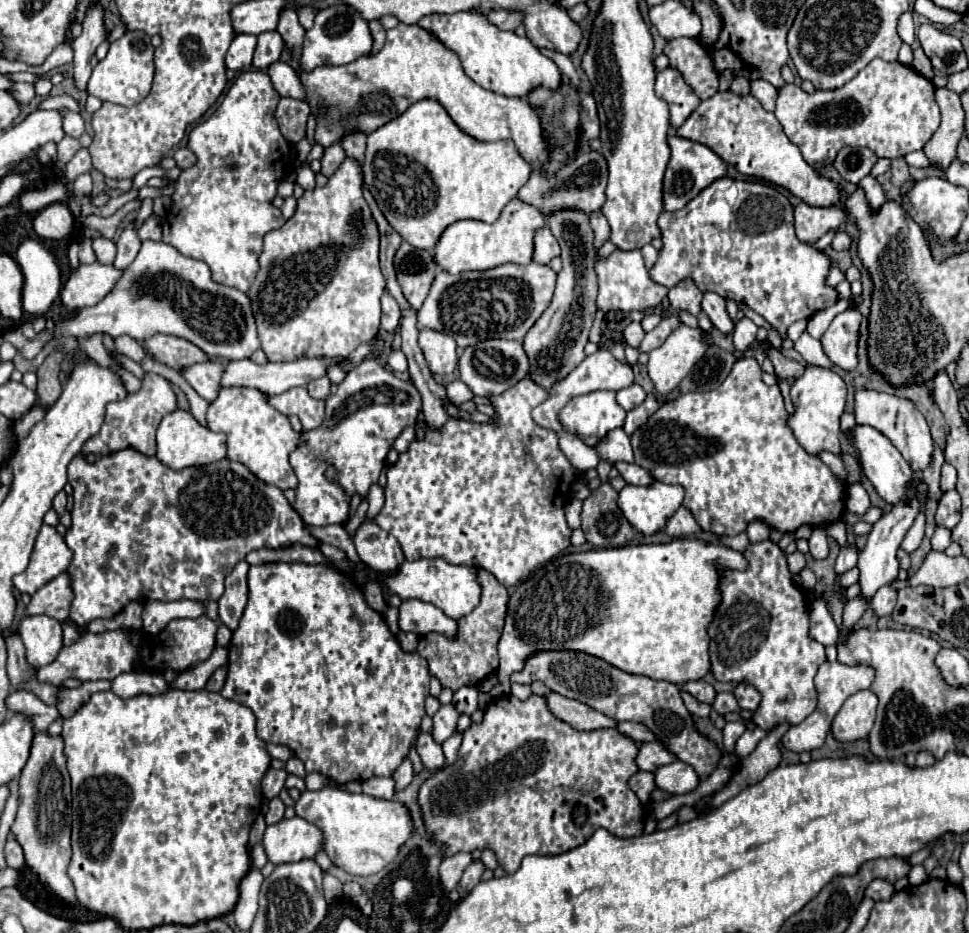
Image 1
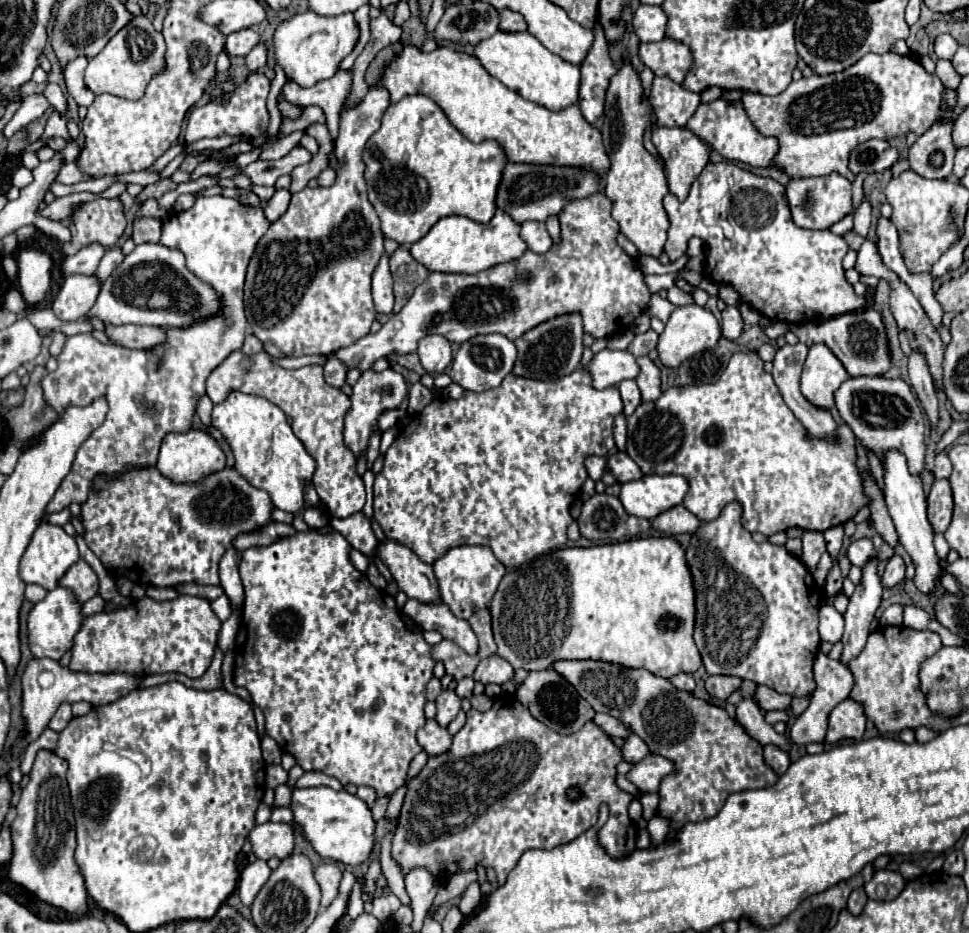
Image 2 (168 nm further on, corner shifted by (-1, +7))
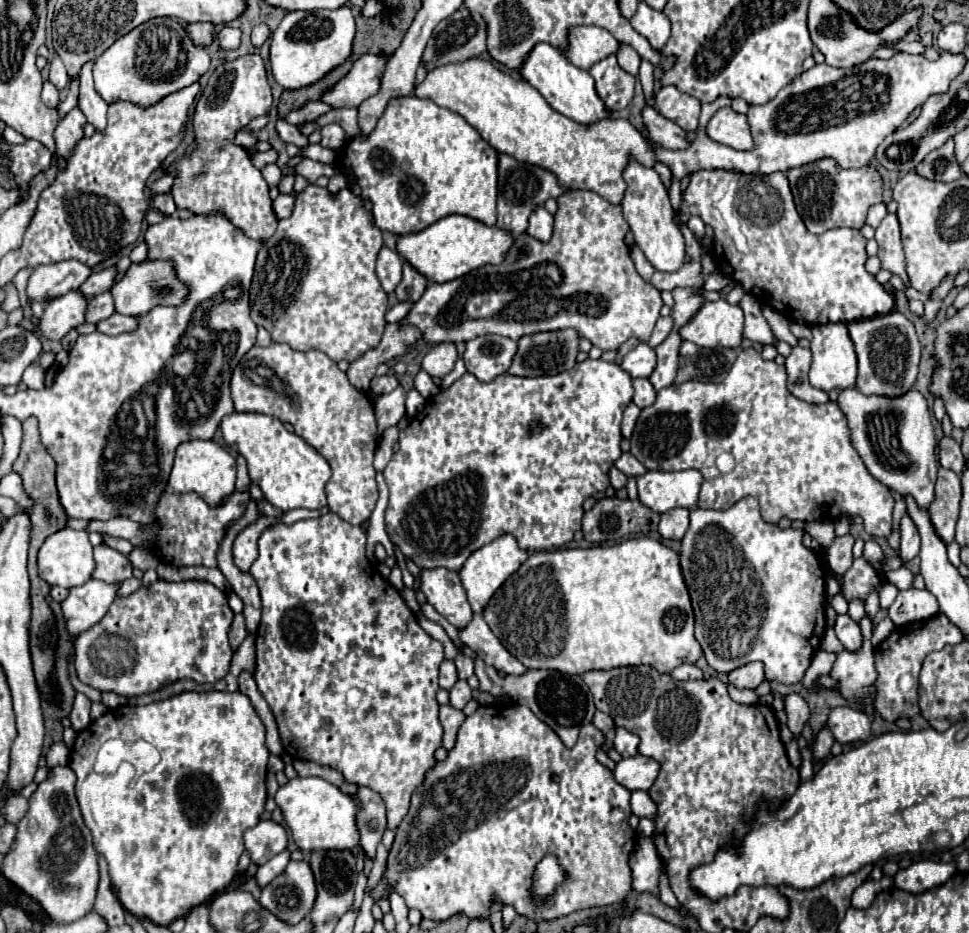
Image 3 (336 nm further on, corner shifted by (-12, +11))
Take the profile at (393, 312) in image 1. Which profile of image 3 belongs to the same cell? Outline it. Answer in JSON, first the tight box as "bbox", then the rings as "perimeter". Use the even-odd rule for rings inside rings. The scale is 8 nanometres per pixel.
{"bbox":[377,248,403,294],"perimeter":[[[381,248],[377,258],[377,276],[379,276],[381,288],[387,294],[395,292],[397,284],[401,282],[401,266],[403,266],[403,260],[395,250]]]}

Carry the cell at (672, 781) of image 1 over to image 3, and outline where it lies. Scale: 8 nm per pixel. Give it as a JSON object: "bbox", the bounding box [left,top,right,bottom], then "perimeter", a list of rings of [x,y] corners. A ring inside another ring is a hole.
{"bbox":[615,756,659,790],"perimeter":[[[633,756],[625,758],[615,768],[615,780],[623,784],[629,790],[649,790],[653,786],[653,780],[657,780],[659,772],[657,760],[649,760],[647,756]]]}

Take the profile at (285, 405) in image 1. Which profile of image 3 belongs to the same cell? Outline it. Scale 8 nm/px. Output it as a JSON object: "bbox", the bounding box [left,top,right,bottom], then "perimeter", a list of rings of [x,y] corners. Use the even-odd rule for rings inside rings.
{"bbox":[231,344,377,526],"perimeter":[[[271,344],[267,348],[253,346],[237,364],[231,376],[231,400],[237,412],[263,412],[279,418],[281,422],[291,422],[295,432],[305,438],[317,452],[331,464],[333,476],[325,486],[329,508],[343,520],[361,526],[375,508],[377,502],[377,482],[373,468],[373,454],[377,446],[377,424],[369,402],[369,396],[349,384],[347,374],[337,368],[329,356],[323,352],[295,352],[285,344]]]}

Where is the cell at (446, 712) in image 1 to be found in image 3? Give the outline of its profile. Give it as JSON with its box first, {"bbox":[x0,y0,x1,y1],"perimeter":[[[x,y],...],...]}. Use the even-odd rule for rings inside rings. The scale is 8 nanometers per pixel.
{"bbox":[449,680,471,710],"perimeter":[[[459,680],[459,682],[449,690],[449,694],[451,694],[451,706],[457,708],[457,710],[463,710],[465,704],[471,700],[471,688],[469,688],[469,684],[467,684],[465,680]]]}

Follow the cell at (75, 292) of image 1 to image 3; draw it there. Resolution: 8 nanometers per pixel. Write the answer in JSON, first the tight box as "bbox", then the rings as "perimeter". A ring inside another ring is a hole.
{"bbox":[41,290,89,340],"perimeter":[[[71,290],[65,296],[53,298],[45,304],[45,314],[41,316],[41,332],[49,340],[61,340],[71,328],[85,324],[85,312],[89,298],[81,290]]]}

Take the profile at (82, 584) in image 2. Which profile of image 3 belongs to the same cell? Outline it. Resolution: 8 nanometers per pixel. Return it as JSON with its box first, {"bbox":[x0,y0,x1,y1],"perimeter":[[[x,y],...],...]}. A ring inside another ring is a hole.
{"bbox":[93,546,131,584],"perimeter":[[[95,546],[95,572],[93,578],[103,580],[107,584],[119,584],[131,578],[131,562],[125,554],[109,548],[109,546]]]}

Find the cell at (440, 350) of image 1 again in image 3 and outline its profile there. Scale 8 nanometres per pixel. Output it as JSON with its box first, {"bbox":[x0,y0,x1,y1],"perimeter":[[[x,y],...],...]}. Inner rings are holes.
{"bbox":[423,342,459,376],"perimeter":[[[441,342],[435,344],[423,358],[423,370],[429,372],[429,376],[445,376],[447,372],[453,370],[459,354],[453,342]]]}

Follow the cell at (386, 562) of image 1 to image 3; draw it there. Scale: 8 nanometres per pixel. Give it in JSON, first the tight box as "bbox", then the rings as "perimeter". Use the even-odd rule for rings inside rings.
{"bbox":[421,568,471,628],"perimeter":[[[421,568],[421,592],[455,628],[463,628],[471,620],[471,606],[461,586],[459,574],[447,568]]]}

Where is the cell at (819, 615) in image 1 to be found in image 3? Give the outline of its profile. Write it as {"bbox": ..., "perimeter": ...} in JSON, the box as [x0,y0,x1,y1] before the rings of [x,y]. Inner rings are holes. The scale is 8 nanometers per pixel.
{"bbox":[833,614,861,650],"perimeter":[[[837,614],[833,628],[835,628],[835,634],[837,634],[839,642],[847,650],[857,650],[861,646],[861,630],[859,630],[859,624],[849,614]]]}

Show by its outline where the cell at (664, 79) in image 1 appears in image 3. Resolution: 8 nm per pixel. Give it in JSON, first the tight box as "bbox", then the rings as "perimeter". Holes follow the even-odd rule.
{"bbox":[655,86,701,132],"perimeter":[[[663,86],[655,94],[655,102],[657,102],[657,110],[661,116],[679,124],[685,132],[697,130],[701,102],[695,96],[689,96],[673,86]]]}

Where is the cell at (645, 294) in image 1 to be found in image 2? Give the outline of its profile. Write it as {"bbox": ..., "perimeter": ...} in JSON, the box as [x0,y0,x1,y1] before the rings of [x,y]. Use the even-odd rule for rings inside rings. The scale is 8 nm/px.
{"bbox":[330,192,650,372],"perimeter":[[[596,192],[596,194],[588,196],[588,198],[572,200],[570,204],[566,204],[566,206],[562,208],[562,212],[558,214],[558,220],[560,220],[560,246],[554,246],[554,248],[548,250],[546,254],[536,254],[536,252],[526,250],[520,258],[516,258],[516,260],[512,260],[512,262],[496,264],[496,266],[492,266],[492,268],[488,268],[488,270],[482,270],[482,272],[478,272],[478,274],[472,274],[472,276],[470,276],[470,274],[430,272],[428,278],[414,290],[414,294],[412,294],[412,298],[408,300],[408,304],[406,304],[398,314],[392,314],[390,320],[388,320],[376,334],[368,334],[368,336],[356,340],[352,346],[346,346],[346,348],[338,350],[336,354],[330,354],[330,356],[338,356],[344,364],[348,364],[348,368],[358,368],[358,370],[364,372],[364,370],[372,368],[372,364],[374,364],[378,358],[416,352],[418,342],[420,342],[424,336],[428,336],[428,334],[440,334],[440,336],[444,336],[448,342],[456,342],[456,344],[462,344],[462,342],[466,342],[466,340],[470,340],[470,338],[474,338],[474,336],[478,336],[478,334],[494,334],[494,332],[506,336],[508,340],[516,340],[518,336],[522,336],[522,334],[528,332],[530,328],[534,328],[534,326],[538,326],[538,324],[542,324],[542,322],[548,322],[548,320],[552,320],[552,318],[564,316],[564,314],[580,314],[580,316],[582,316],[582,324],[584,324],[584,332],[590,334],[594,340],[598,340],[598,338],[608,338],[608,336],[618,334],[618,332],[626,332],[626,330],[628,330],[628,324],[632,326],[634,320],[644,312],[644,308],[646,308],[646,304],[648,304],[648,298],[650,298],[650,290],[648,290],[648,286],[644,284],[644,274],[642,274],[642,270],[638,268],[636,260],[630,258],[630,256],[616,244],[616,236],[618,236],[620,230],[618,230],[618,222],[610,216],[610,208],[612,208],[612,204],[610,204],[610,200],[606,198],[604,192]]]}

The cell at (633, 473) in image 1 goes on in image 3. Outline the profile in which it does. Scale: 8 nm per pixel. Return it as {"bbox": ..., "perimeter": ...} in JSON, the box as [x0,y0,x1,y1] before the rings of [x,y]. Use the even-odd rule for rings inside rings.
{"bbox":[615,452,647,476],"perimeter":[[[625,452],[617,462],[615,466],[625,474],[625,476],[641,476],[647,472],[647,468],[631,454],[631,452]]]}

